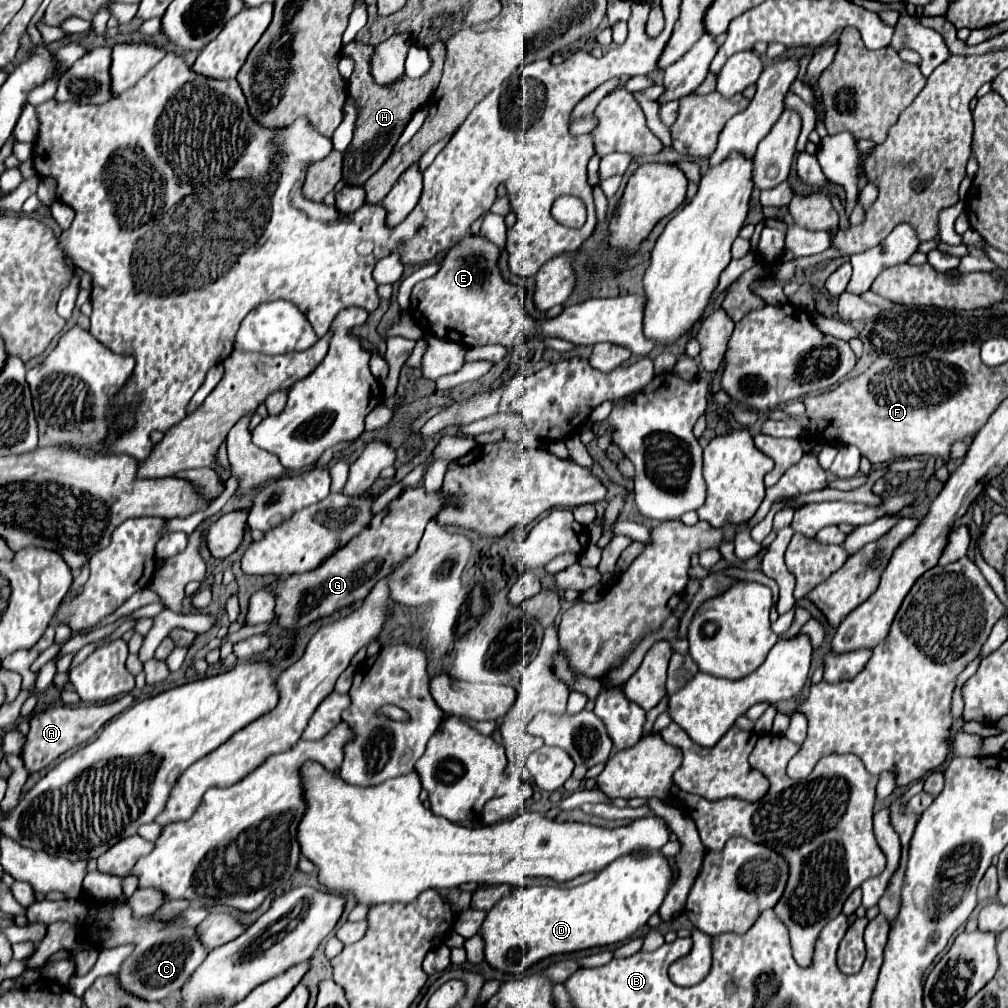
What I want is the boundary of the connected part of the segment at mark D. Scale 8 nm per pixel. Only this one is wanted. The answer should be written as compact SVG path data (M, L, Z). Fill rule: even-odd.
M657 851L641 859L623 855L595 879L579 887L533 885L513 889L495 903L479 929L485 943L485 961L507 975L523 975L535 963L561 953L615 945L641 929L659 911L673 881L667 859Z

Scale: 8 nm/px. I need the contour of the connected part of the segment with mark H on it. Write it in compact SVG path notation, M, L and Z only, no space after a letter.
M353 41L343 49L343 53L355 61L355 71L349 79L349 93L351 93L351 97L355 97L355 101L359 105L359 119L355 125L355 135L345 151L345 161L343 161L343 181L347 185L363 185L385 163L385 159L391 155L399 135L403 133L403 129L407 127L411 117L421 107L425 107L427 99L437 89L441 71L443 71L443 61L445 61L445 43L437 41L427 51L429 51L429 59L431 59L431 69L423 77L409 79L403 75L391 85L379 85L379 83L375 83L375 79L371 75L373 47Z

